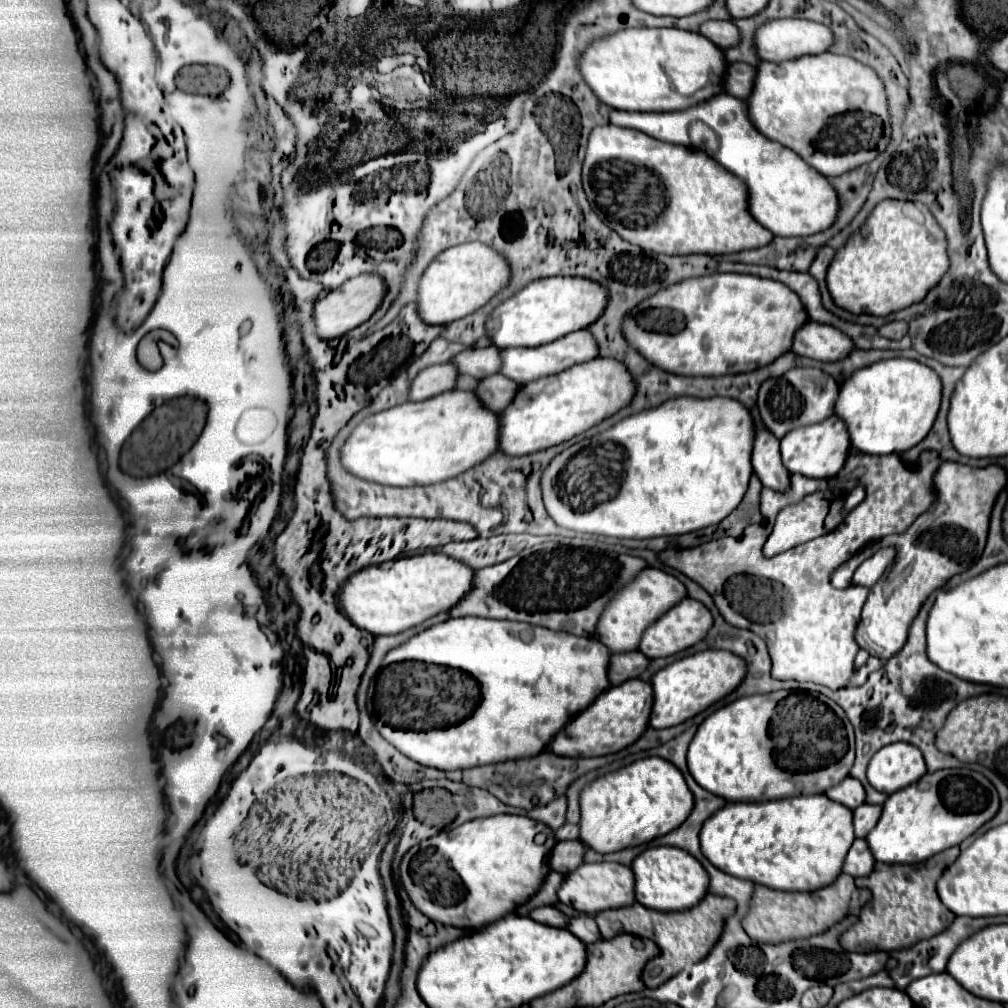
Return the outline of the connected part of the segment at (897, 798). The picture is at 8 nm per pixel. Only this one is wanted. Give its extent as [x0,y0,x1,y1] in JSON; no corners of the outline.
[866,768,998,864]

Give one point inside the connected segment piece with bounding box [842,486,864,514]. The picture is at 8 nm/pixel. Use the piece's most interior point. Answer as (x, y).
(856, 496)

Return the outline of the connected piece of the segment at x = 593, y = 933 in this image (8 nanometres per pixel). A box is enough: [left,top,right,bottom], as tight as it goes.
[566,918,602,944]

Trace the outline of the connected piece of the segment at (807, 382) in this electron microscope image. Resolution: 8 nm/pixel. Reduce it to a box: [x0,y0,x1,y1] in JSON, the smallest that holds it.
[758,368,838,440]

